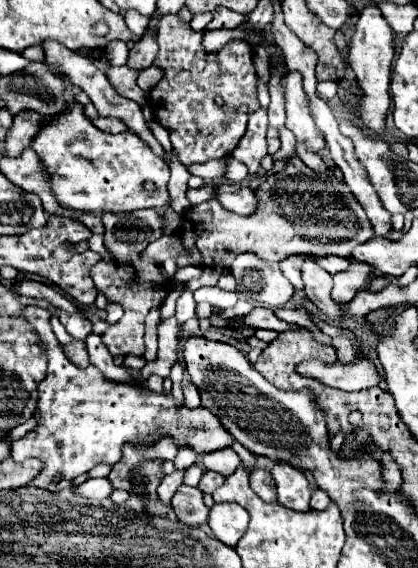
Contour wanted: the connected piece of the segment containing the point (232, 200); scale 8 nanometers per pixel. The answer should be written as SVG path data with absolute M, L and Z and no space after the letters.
M221 184L215 186L213 198L223 204L223 208L247 216L255 210L255 194L249 188L249 184Z

